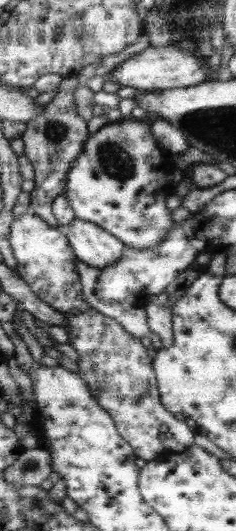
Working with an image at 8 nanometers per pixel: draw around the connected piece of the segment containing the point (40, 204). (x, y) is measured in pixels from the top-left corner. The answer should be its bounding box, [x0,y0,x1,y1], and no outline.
[21,77,88,228]

